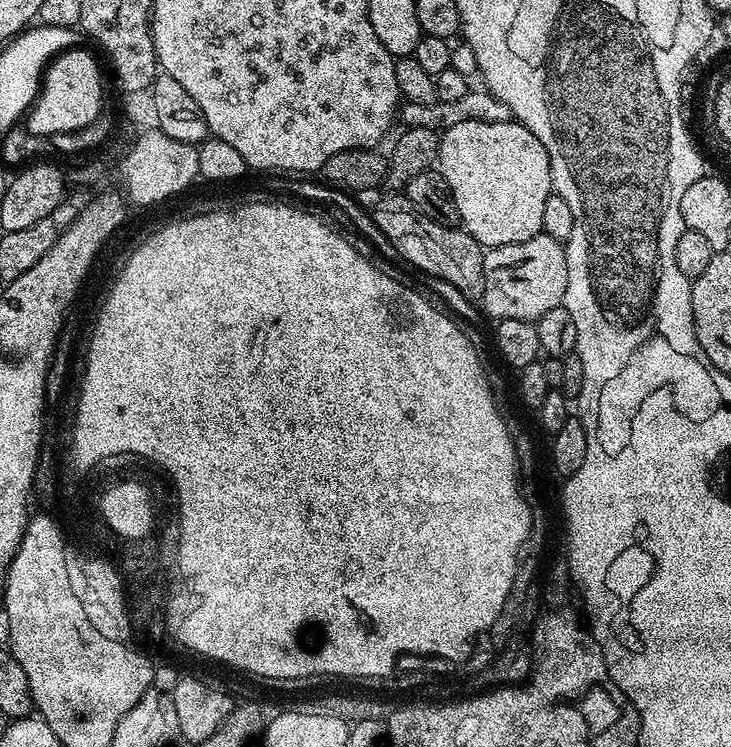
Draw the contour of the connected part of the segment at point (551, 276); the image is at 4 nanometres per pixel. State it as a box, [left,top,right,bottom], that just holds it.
[482,234,566,322]

